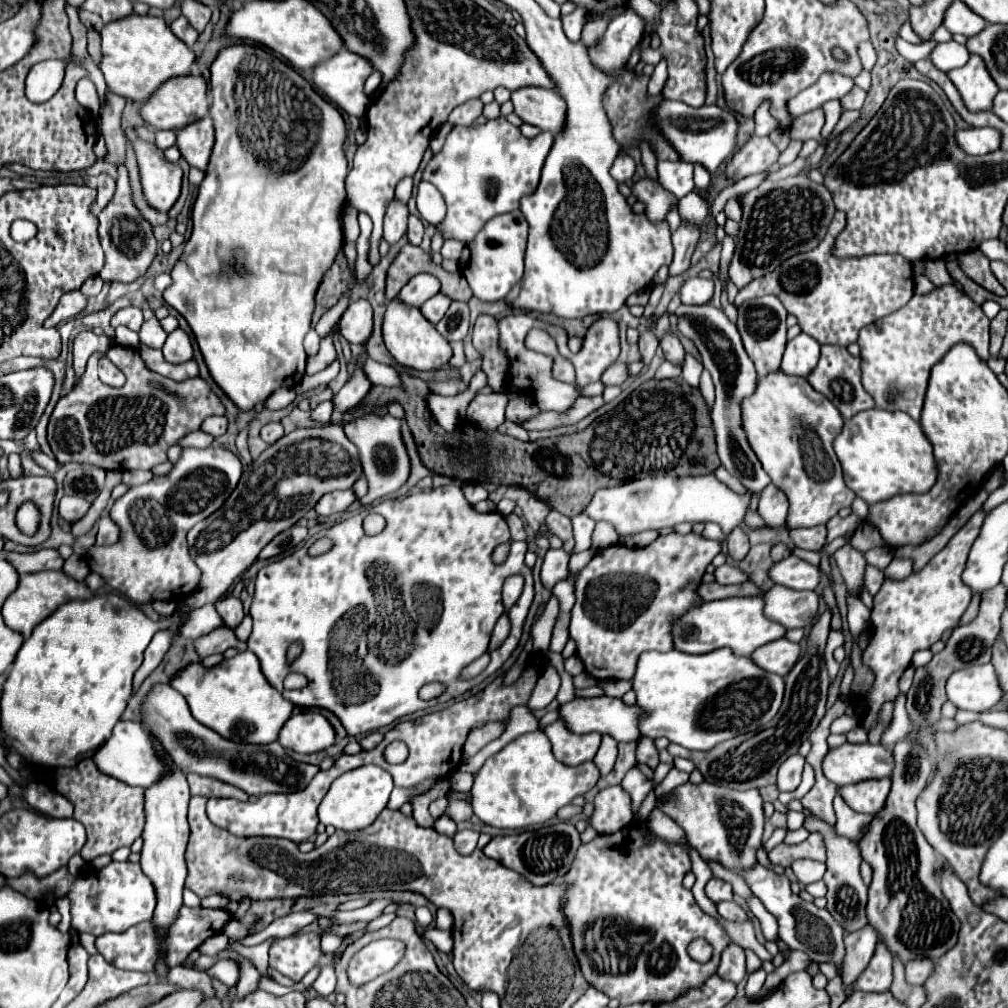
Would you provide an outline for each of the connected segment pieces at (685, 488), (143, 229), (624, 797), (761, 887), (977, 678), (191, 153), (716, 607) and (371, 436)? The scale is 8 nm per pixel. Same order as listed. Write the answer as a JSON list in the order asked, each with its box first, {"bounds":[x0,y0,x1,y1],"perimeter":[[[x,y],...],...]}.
[{"bounds":[587,475,749,535],"perimeter":[[[661,475],[661,477],[645,477],[639,481],[631,481],[619,487],[611,489],[599,489],[591,503],[587,505],[587,515],[593,521],[607,521],[615,527],[619,535],[635,535],[647,529],[661,529],[661,527],[673,527],[677,523],[689,521],[689,523],[717,523],[725,535],[729,535],[737,525],[743,523],[745,511],[749,507],[749,497],[747,495],[737,495],[733,493],[725,483],[721,483],[715,475],[701,475],[701,477],[671,477],[671,475]]]},{"bounds":[99,165,157,283],"perimeter":[[[121,165],[119,167],[119,179],[117,179],[117,191],[113,195],[113,199],[109,201],[109,205],[99,213],[99,239],[105,251],[105,267],[99,273],[99,277],[103,281],[109,283],[133,283],[137,277],[145,275],[145,271],[149,269],[149,265],[153,263],[155,255],[157,255],[157,241],[153,235],[153,227],[149,221],[145,221],[135,203],[133,203],[133,193],[131,193],[131,185],[129,185],[129,173],[127,167]]]},{"bounds":[591,785,633,833],"perimeter":[[[621,785],[607,787],[595,797],[595,813],[591,817],[591,827],[599,833],[613,833],[627,827],[633,821],[633,809],[629,793]]]},{"bounds":[745,865,845,967],"perimeter":[[[755,865],[753,869],[745,871],[745,881],[751,887],[751,891],[761,899],[761,903],[767,907],[767,911],[777,919],[779,923],[779,937],[789,945],[789,949],[805,951],[813,961],[829,961],[833,959],[837,967],[841,967],[845,945],[843,945],[843,927],[829,915],[827,909],[819,909],[809,901],[803,901],[799,895],[793,895],[789,889],[789,879],[785,875],[775,875],[773,871],[767,871],[761,865]]]},{"bounds":[945,663,1003,713],"perimeter":[[[991,663],[955,671],[953,675],[949,675],[945,689],[947,689],[947,699],[957,709],[979,711],[979,713],[991,709],[1003,697],[1003,691],[999,687]]]},{"bounds":[177,115,215,171],"perimeter":[[[205,115],[205,119],[201,119],[197,123],[191,123],[189,127],[183,127],[181,131],[177,131],[177,147],[183,155],[183,159],[191,167],[197,167],[201,171],[207,169],[213,143],[215,143],[215,135],[213,135],[213,121],[209,115]]]},{"bounds":[673,597,785,655],"perimeter":[[[733,597],[721,601],[705,601],[701,607],[693,607],[687,611],[677,623],[673,623],[673,647],[683,653],[709,653],[721,647],[729,647],[735,655],[751,655],[757,647],[781,639],[785,635],[785,627],[769,621],[763,615],[763,599],[761,597]]]},{"bounds":[345,413,409,503],"perimeter":[[[367,413],[355,421],[351,421],[349,425],[345,425],[345,435],[349,437],[349,441],[353,441],[361,453],[361,465],[363,465],[363,473],[369,479],[369,497],[371,503],[383,495],[391,495],[395,493],[409,475],[409,457],[405,451],[405,445],[401,441],[401,421],[385,415],[385,417],[377,417],[373,413]]]}]

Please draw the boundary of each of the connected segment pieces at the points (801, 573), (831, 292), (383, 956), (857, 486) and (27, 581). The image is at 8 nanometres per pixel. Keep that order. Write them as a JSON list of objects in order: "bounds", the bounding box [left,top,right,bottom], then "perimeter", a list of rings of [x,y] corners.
[{"bounds":[767,555,819,589],"perimeter":[[[789,555],[767,571],[769,579],[787,589],[815,589],[819,585],[819,567]]]},{"bounds":[735,211,913,347],"perimeter":[[[841,211],[835,213],[829,231],[825,235],[825,239],[813,249],[813,251],[805,251],[799,255],[793,255],[789,259],[785,259],[785,263],[781,263],[781,267],[777,267],[775,271],[771,271],[769,275],[763,275],[763,279],[753,279],[749,285],[745,285],[737,297],[735,297],[735,305],[741,305],[747,299],[755,299],[755,297],[763,297],[763,295],[775,295],[785,309],[797,317],[801,329],[815,337],[821,345],[829,343],[829,345],[839,345],[839,347],[847,347],[849,343],[857,341],[857,335],[861,331],[861,327],[901,309],[913,295],[913,265],[909,261],[905,261],[901,255],[865,255],[859,258],[839,259],[831,253],[835,237],[843,231],[845,227],[845,215]]]},{"bounds":[347,939,405,985],"perimeter":[[[389,939],[389,945],[375,945],[375,949],[363,949],[359,951],[349,967],[347,977],[351,985],[365,985],[367,981],[391,971],[401,957],[405,955],[405,945],[395,939]]]},{"bounds":[833,407,937,505],"perimeter":[[[875,407],[857,413],[845,423],[843,431],[833,441],[833,447],[843,467],[847,487],[869,505],[897,493],[929,491],[937,479],[931,443],[925,439],[919,423],[903,411],[883,411]]]},{"bounds":[3,571,93,639],"perimeter":[[[41,571],[39,575],[23,575],[19,577],[19,585],[17,591],[13,591],[13,595],[9,595],[9,599],[5,599],[3,603],[3,619],[5,625],[17,633],[21,633],[25,639],[31,635],[33,627],[39,625],[43,619],[47,619],[59,605],[73,601],[73,599],[89,599],[93,593],[87,589],[87,585],[67,577],[63,571]]]}]

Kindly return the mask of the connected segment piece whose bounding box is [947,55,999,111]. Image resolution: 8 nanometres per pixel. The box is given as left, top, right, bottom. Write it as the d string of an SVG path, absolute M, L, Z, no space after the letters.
M971 55L963 67L949 71L947 77L953 81L953 85L961 93L969 111L981 111L981 109L991 111L991 103L999 87L997 83L993 83L979 55Z

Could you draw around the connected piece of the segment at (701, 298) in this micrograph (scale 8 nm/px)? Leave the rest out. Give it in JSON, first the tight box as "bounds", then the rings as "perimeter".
{"bounds":[679,277,713,305],"perimeter":[[[701,277],[687,279],[679,289],[679,297],[681,297],[681,303],[685,303],[685,305],[709,303],[713,297],[713,281],[701,279]]]}

